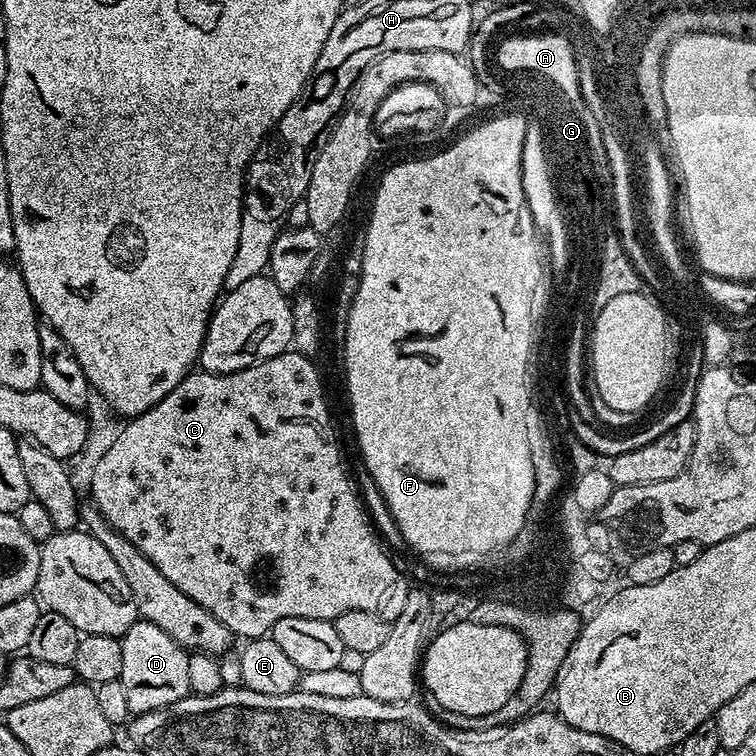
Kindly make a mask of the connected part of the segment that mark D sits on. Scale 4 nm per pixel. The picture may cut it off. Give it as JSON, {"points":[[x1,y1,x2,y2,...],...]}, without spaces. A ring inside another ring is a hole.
{"points":[[137,619,126,634,119,637,122,646,122,674,119,680,126,686,126,698,133,714,170,706,190,692,189,653,166,630,154,622]]}

